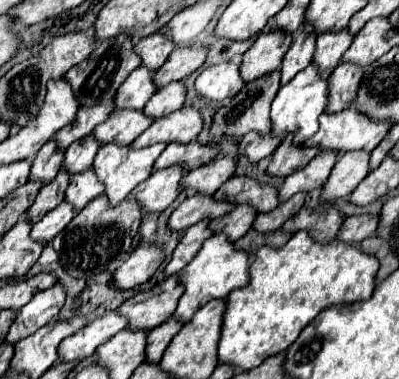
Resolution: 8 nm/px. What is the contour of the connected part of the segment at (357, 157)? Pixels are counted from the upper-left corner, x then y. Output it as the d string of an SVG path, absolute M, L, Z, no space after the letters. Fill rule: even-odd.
M343 153L339 155L327 183L321 189L321 203L333 203L339 197L349 195L369 173L367 153Z

